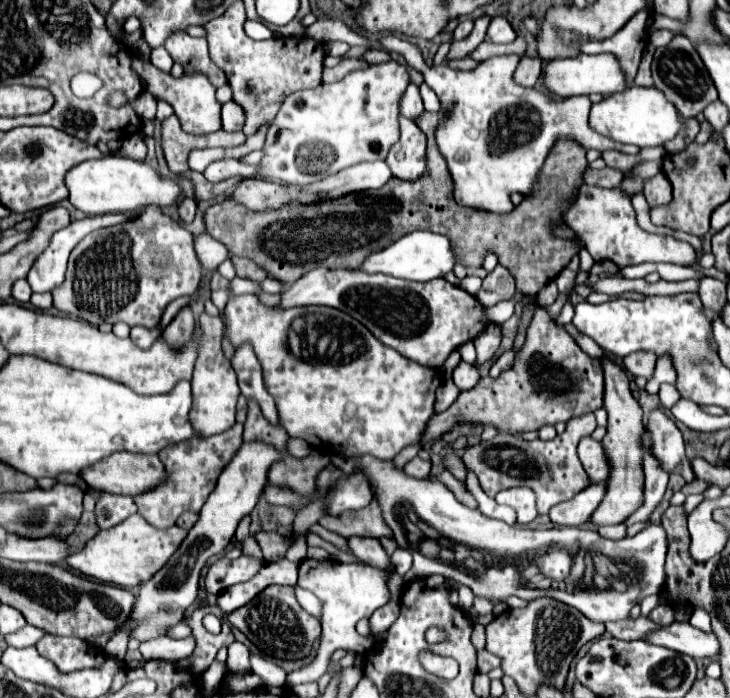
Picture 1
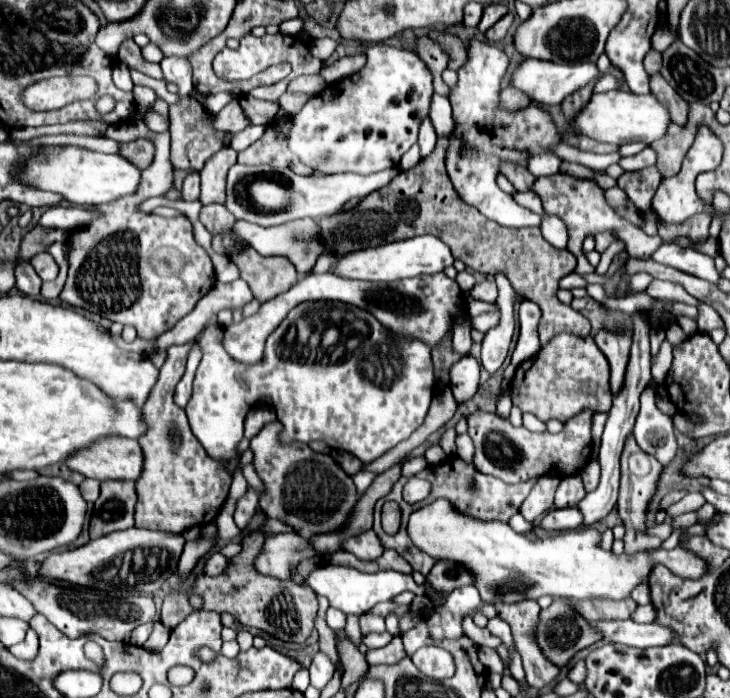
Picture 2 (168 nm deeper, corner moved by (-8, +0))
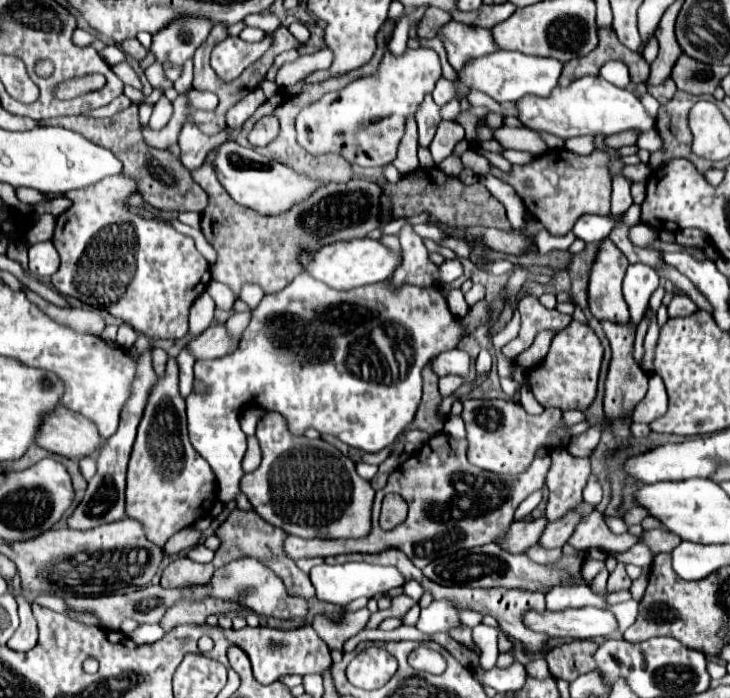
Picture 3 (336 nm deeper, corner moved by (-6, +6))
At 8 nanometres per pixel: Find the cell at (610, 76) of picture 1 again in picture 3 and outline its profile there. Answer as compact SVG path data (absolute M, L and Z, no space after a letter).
M496 50L494 54L486 54L476 58L474 62L466 62L462 70L458 70L456 80L438 78L436 88L432 90L432 98L438 106L444 106L446 102L454 98L466 98L470 90L480 90L494 98L496 102L516 102L524 94L536 94L536 96L548 96L550 90L558 84L562 72L562 62L554 58L538 58L538 56L526 56L522 52L508 52L508 50Z

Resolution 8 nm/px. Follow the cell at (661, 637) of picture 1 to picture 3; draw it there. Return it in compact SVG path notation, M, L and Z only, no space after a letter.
M568 608L560 612L544 610L538 614L536 610L528 610L524 614L526 626L534 632L548 634L550 638L558 638L564 642L594 638L594 636L614 636L616 634L616 618L608 610L600 608Z

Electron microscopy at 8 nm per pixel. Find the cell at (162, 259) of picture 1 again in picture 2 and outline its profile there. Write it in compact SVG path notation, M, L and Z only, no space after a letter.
M130 120L110 126L104 136L122 142L152 138L156 156L154 162L142 170L140 188L136 194L98 206L96 210L102 212L102 218L70 234L70 270L60 292L60 300L74 308L90 310L92 314L108 318L110 322L130 324L138 330L140 338L154 338L174 328L178 320L194 310L200 296L214 286L214 268L208 252L196 244L192 224L186 216L160 218L138 212L138 204L142 200L156 194L166 194L172 188L168 132L154 134L144 126L142 120Z

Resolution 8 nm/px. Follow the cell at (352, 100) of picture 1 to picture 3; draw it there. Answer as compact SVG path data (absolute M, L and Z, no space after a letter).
M408 48L400 58L392 56L390 50L386 50L380 68L376 74L358 78L336 92L326 92L318 102L312 102L296 116L296 140L298 144L308 150L310 154L324 154L324 152L336 152L342 154L350 164L358 166L384 166L390 164L396 158L396 148L404 134L404 122L406 116L416 114L418 104L422 102L424 94L434 90L436 80L442 76L440 58L432 48Z

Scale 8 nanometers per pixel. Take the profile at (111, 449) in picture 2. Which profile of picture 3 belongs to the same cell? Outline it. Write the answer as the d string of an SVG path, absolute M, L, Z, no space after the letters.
M60 404L42 418L36 444L48 452L80 460L84 456L98 456L100 436L94 422Z

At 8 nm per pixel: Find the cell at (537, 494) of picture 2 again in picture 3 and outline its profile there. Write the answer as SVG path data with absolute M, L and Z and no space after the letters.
M536 492L536 494L532 494L530 498L526 498L526 500L518 506L518 510L514 512L514 520L524 520L524 518L540 504L540 500L542 500L542 492Z

